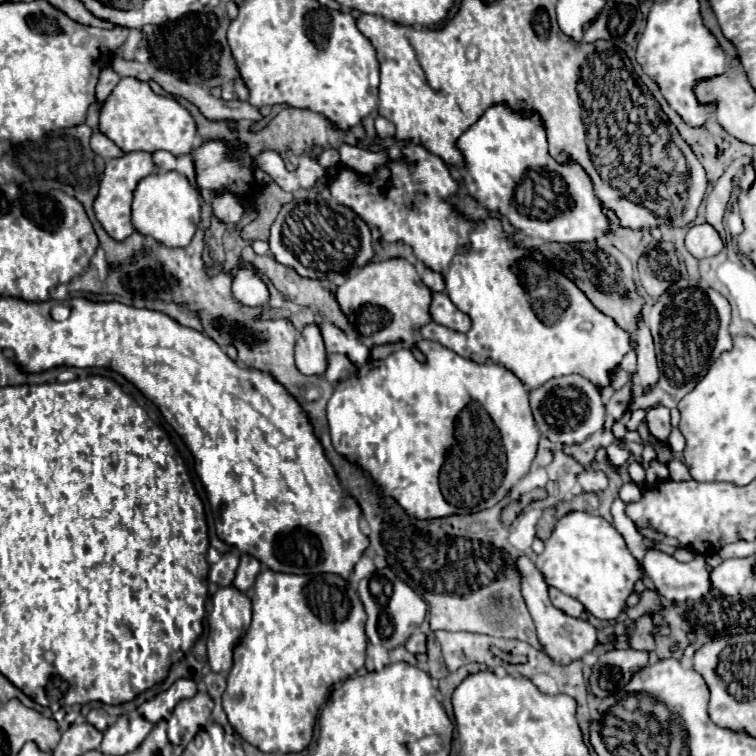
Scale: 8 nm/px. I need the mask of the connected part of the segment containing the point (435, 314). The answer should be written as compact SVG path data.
M444 292L432 294L430 316L432 316L432 320L434 320L436 324L446 326L446 328L450 328L450 330L456 330L456 332L468 332L468 330L470 330L468 314L460 312Z

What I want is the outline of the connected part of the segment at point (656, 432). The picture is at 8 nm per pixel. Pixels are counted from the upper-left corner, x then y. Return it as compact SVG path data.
M656 406L656 408L650 408L646 412L646 422L648 422L648 428L650 428L650 434L662 442L662 444L668 444L668 436L670 436L670 410L664 408L664 406Z

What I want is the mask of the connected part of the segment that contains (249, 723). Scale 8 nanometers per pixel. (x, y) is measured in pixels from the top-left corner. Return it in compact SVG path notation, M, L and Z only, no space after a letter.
M262 570L260 576L256 578L254 584L254 592L252 592L252 624L244 636L244 640L236 646L234 650L234 666L228 674L228 686L226 692L222 696L222 706L224 712L228 714L228 720L232 724L232 728L252 746L256 746L262 752L302 752L310 740L312 740L312 732L314 732L314 722L316 716L320 712L320 706L328 700L330 688L340 682L350 678L354 672L358 672L364 662L366 662L366 646L368 646L368 638L364 636L364 620L366 620L366 612L364 612L364 604L360 604L360 596L356 592L356 588L350 586L348 580L344 580L342 576L336 574L308 574L308 576L296 576L296 574L280 574L280 572L272 572L272 570Z

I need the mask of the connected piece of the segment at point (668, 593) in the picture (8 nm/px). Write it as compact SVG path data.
M646 548L642 568L654 582L658 594L666 600L700 600L710 590L708 570L702 556L696 556L688 564L680 564L658 548Z

